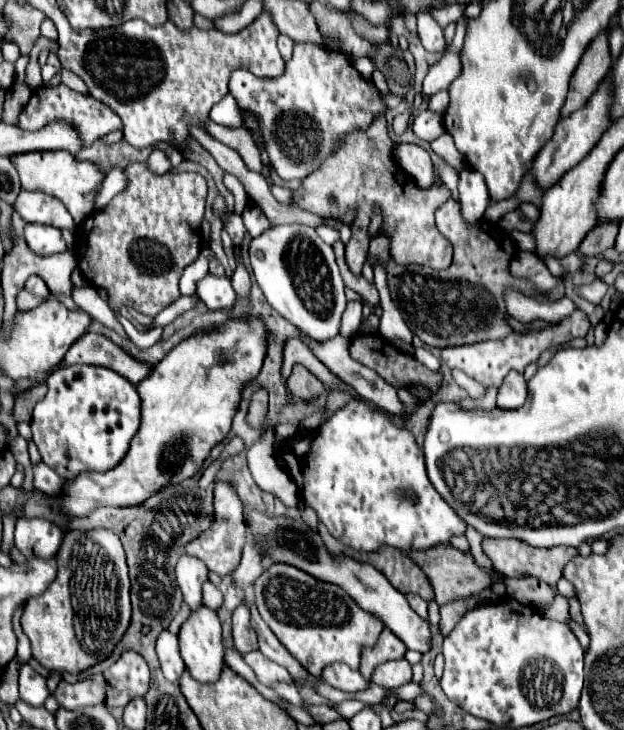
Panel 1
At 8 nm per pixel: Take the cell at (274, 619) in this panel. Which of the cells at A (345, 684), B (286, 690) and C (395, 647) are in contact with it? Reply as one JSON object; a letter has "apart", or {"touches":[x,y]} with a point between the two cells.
{"A":{"touches":[339,662]},"B":"apart","C":{"touches":[368,646]}}

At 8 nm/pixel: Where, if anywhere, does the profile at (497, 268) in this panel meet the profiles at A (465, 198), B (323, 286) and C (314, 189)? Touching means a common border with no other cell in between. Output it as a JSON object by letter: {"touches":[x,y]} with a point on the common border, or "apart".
{"A":{"touches":[462,216]},"B":"apart","C":{"touches":[420,264]}}

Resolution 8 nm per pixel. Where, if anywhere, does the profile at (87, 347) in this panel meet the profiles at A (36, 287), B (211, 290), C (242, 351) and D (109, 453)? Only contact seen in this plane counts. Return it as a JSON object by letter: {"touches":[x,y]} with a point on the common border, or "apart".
{"A":"apart","B":"apart","C":{"touches":[146,376]},"D":{"touches":[104,367]}}

